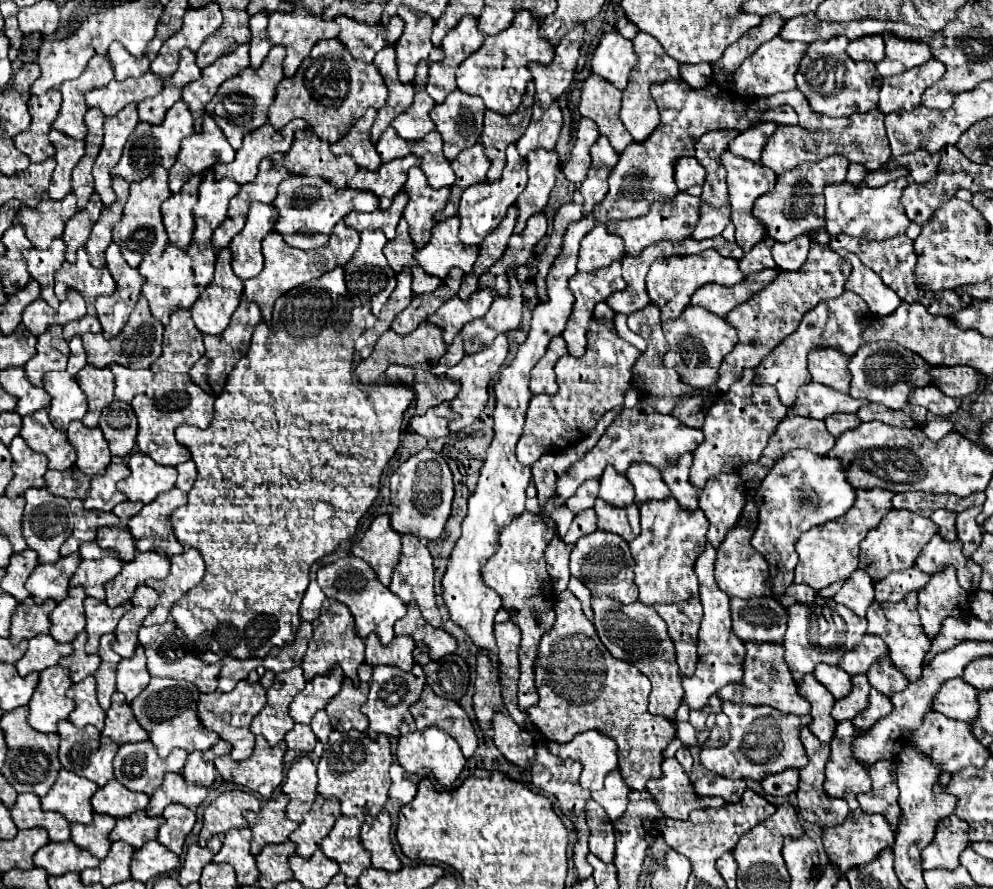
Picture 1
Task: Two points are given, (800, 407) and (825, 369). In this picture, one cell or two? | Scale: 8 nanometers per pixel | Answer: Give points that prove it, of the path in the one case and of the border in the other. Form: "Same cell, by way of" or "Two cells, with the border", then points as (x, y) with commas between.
Two cells, with the border (812, 381), (819, 384), (824, 384), (829, 388), (834, 388), (836, 391), (839, 392), (849, 393)

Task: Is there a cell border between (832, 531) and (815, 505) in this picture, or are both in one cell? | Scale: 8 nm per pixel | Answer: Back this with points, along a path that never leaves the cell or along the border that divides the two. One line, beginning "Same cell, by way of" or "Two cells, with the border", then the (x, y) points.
Two cells, with the border (796, 548), (796, 543), (807, 530), (844, 516), (855, 504), (856, 495)

